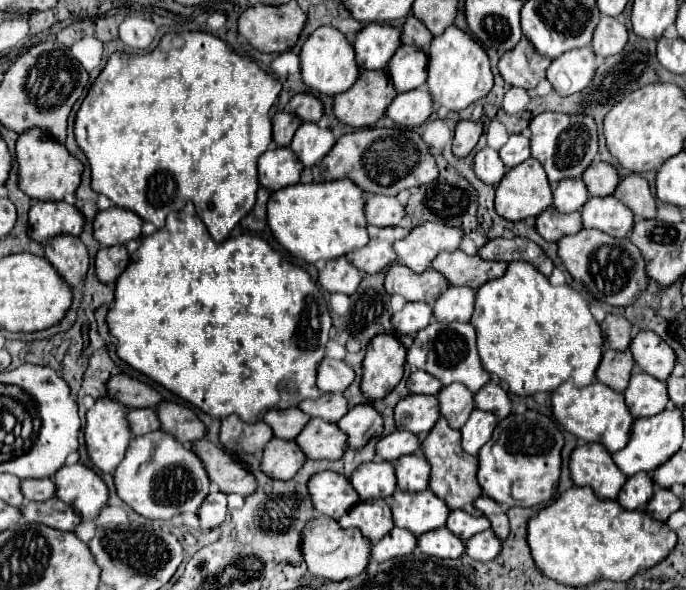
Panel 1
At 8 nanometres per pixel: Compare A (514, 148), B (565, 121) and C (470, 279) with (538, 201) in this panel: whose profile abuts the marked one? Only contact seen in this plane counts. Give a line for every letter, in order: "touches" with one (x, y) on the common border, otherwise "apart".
A: touches (519, 163)
B: touches (543, 168)
C: apart

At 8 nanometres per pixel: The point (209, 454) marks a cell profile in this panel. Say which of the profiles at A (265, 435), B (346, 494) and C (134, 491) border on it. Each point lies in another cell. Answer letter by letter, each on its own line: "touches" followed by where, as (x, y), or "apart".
A: touches (227, 451)
B: apart
C: touches (203, 464)

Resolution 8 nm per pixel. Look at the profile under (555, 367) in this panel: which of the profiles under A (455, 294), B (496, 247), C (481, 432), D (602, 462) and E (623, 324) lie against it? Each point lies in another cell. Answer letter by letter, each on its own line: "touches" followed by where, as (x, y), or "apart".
A: touches (474, 306)
B: touches (531, 264)
C: apart
D: apart
E: touches (602, 334)

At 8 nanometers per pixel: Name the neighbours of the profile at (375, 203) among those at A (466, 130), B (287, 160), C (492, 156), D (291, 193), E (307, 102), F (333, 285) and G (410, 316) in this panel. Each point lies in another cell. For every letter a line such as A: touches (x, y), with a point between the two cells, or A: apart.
A: apart
B: apart
C: apart
D: touches (364, 211)
E: apart
F: apart
G: apart

